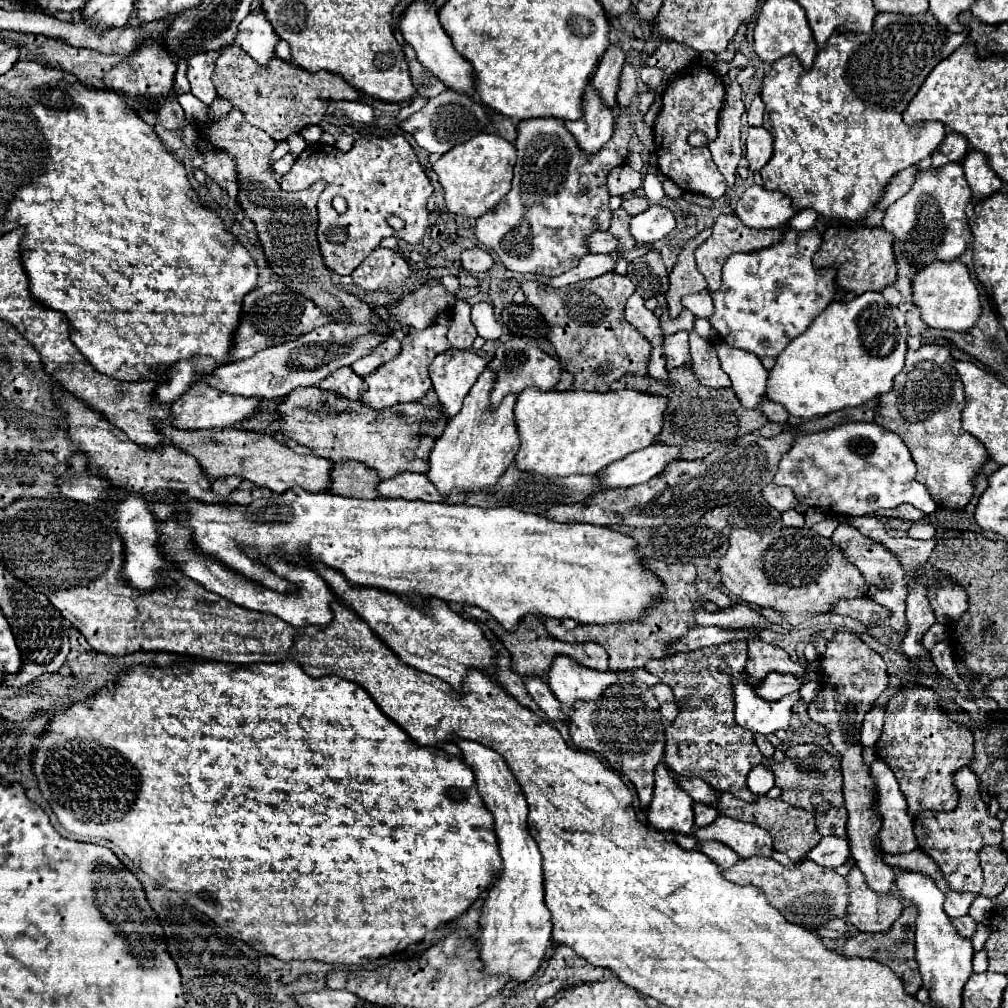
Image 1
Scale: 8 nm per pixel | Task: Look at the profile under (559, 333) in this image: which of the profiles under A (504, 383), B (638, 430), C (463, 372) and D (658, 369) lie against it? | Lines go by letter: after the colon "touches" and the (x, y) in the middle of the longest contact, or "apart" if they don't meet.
A: touches (561, 362)
B: touches (590, 391)
C: apart
D: touches (648, 360)

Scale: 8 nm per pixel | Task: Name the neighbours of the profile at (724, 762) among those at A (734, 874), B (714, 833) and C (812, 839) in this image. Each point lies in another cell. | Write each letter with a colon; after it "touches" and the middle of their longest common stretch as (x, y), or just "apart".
A: apart
B: apart
C: touches (738, 798)

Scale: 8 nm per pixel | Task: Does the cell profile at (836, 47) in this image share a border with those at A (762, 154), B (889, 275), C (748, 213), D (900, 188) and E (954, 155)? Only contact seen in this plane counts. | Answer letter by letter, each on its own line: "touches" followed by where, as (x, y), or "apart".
A: touches (772, 146)
B: touches (847, 222)
C: touches (783, 194)
D: touches (889, 180)
E: touches (939, 143)

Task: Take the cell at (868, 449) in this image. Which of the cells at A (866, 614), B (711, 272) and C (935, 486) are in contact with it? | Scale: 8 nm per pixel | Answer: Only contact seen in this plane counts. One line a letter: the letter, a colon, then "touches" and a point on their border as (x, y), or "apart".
A: apart
B: apart
C: touches (913, 460)

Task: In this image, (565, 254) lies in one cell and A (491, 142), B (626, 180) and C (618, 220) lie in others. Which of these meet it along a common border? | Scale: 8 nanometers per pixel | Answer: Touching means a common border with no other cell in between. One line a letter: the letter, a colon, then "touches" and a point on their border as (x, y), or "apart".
A: touches (511, 182)
B: touches (608, 174)
C: touches (610, 221)

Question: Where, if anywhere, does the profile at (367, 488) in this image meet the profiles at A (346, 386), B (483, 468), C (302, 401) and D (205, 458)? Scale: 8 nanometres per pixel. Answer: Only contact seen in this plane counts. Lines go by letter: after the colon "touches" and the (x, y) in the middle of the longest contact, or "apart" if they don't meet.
A: apart
B: apart
C: touches (363, 464)
D: touches (330, 477)

